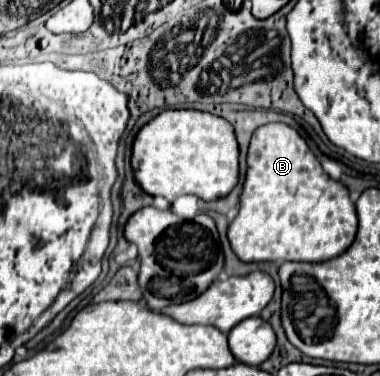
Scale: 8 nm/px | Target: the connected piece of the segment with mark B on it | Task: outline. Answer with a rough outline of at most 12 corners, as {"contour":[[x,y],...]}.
{"contour":[[285,123],[249,143],[245,261],[327,261],[357,213]]}

